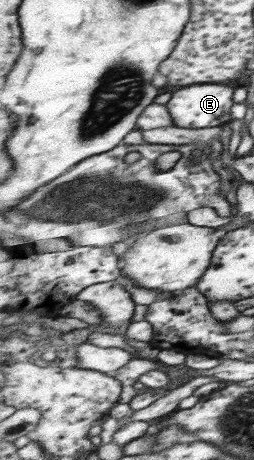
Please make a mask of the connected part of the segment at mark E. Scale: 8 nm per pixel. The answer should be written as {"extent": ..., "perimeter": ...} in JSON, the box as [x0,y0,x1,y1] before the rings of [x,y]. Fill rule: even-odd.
{"extent":[168,83,236,128],"perimeter":[[[226,83],[193,84],[172,94],[172,100],[168,102],[168,110],[170,110],[174,122],[182,128],[222,126],[233,120],[231,110],[236,103],[235,89],[236,85],[228,86]]]}

